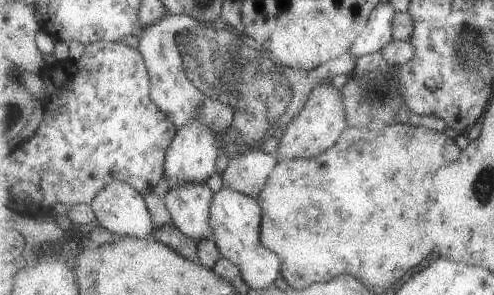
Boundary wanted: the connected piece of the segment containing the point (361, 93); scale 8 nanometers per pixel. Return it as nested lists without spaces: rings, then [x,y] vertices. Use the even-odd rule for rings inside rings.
[[[381,62],[378,70],[368,73],[358,80],[355,74],[350,75],[350,80],[342,88],[345,96],[345,109],[347,121],[350,127],[365,127],[371,122],[392,122],[404,123],[414,126],[425,126],[430,130],[443,133],[449,124],[441,118],[421,115],[414,112],[407,101],[401,95],[401,84],[397,76],[398,67],[386,65]],[[376,78],[376,80],[374,80]],[[374,92],[378,92],[378,96],[374,96]]]

